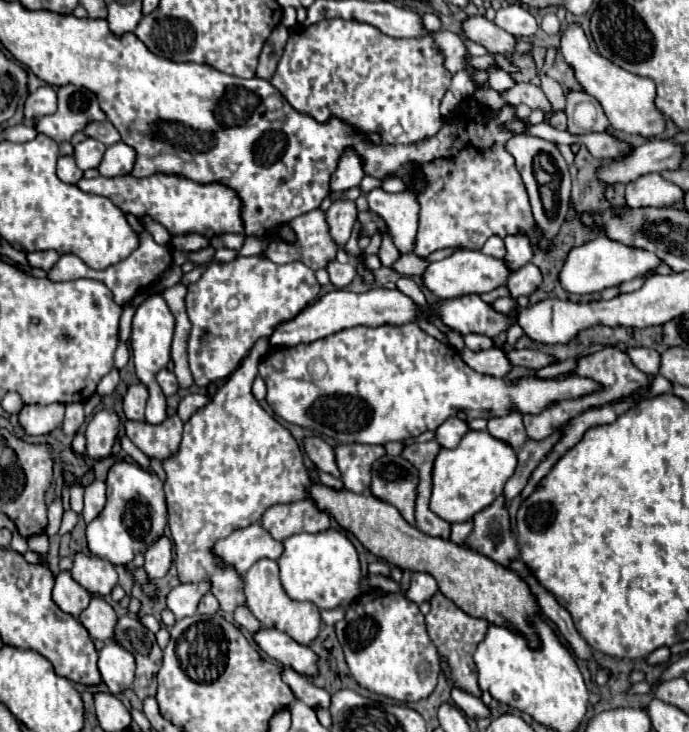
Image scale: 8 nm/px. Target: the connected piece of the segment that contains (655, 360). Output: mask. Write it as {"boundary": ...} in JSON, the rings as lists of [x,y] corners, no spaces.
{"boundary":[[[636,347],[636,349],[626,349],[626,355],[630,361],[644,371],[646,375],[656,375],[660,367],[660,353],[656,349],[646,349],[646,347]]]}

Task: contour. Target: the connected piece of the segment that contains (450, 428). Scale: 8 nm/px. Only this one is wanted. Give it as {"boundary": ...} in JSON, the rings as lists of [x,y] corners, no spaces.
{"boundary":[[[450,417],[446,419],[438,429],[436,429],[436,441],[442,445],[442,447],[456,447],[462,439],[462,435],[466,435],[466,431],[470,431],[468,423],[460,417]]]}

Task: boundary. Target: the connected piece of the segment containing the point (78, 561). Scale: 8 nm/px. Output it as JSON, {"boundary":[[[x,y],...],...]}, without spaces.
{"boundary":[[[78,553],[74,557],[74,567],[70,573],[88,593],[100,595],[100,597],[110,595],[118,583],[114,565],[102,557]]]}

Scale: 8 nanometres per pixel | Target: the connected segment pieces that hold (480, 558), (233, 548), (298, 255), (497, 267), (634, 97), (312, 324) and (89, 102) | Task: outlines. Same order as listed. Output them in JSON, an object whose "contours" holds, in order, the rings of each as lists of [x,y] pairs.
{"contours":[[[[312,485],[310,499],[316,501],[318,509],[330,513],[344,529],[354,533],[354,537],[372,555],[406,571],[430,573],[438,581],[438,589],[464,613],[468,613],[470,617],[486,619],[488,623],[502,623],[502,627],[514,627],[514,631],[522,631],[522,635],[530,639],[530,647],[538,647],[538,635],[534,635],[534,627],[530,627],[528,617],[538,615],[540,607],[528,583],[516,571],[502,567],[488,557],[448,539],[430,537],[418,531],[402,519],[396,507],[368,493],[358,495],[348,489],[334,491],[324,485]]],[[[260,523],[238,529],[214,545],[214,553],[222,557],[224,563],[234,565],[240,575],[260,559],[276,561],[282,551],[282,541],[276,541]]],[[[314,209],[306,215],[300,215],[290,223],[290,227],[296,231],[296,243],[276,239],[268,245],[264,257],[274,263],[290,263],[300,259],[314,271],[326,267],[326,263],[336,257],[338,245],[330,239],[324,211]]],[[[458,249],[450,257],[430,263],[422,275],[422,281],[424,281],[424,287],[432,295],[436,295],[440,299],[452,299],[452,297],[460,297],[466,293],[476,293],[476,295],[488,293],[488,291],[504,285],[508,275],[510,275],[510,269],[506,267],[506,263],[502,259],[488,257],[482,251]]],[[[572,23],[562,33],[560,51],[566,59],[566,63],[574,67],[576,79],[584,87],[584,91],[600,101],[600,105],[602,105],[602,109],[604,109],[614,131],[620,131],[626,135],[640,135],[644,139],[650,139],[650,137],[660,135],[666,129],[666,119],[654,105],[654,99],[656,99],[654,81],[650,77],[634,75],[634,73],[610,63],[602,55],[594,53],[578,23]]],[[[374,287],[366,293],[352,293],[344,289],[336,289],[324,297],[320,297],[316,303],[306,307],[296,319],[282,323],[270,337],[272,347],[292,347],[298,343],[312,343],[316,339],[322,339],[326,335],[332,335],[342,329],[350,329],[356,325],[366,327],[382,327],[382,325],[402,325],[412,323],[418,319],[426,319],[428,313],[424,313],[422,307],[418,307],[408,295],[400,293],[398,289],[380,289]]],[[[64,85],[58,91],[58,109],[36,123],[36,131],[54,139],[56,143],[70,141],[76,131],[82,131],[90,121],[104,121],[106,113],[100,109],[92,91]]]]}

